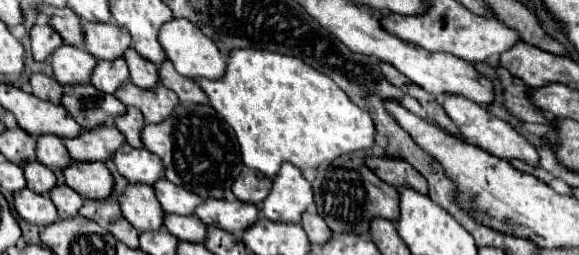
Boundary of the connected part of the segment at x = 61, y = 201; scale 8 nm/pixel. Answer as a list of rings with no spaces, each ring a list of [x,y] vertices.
[[[54,186],[50,190],[50,198],[58,208],[60,218],[74,218],[82,206],[82,196],[68,186]]]

